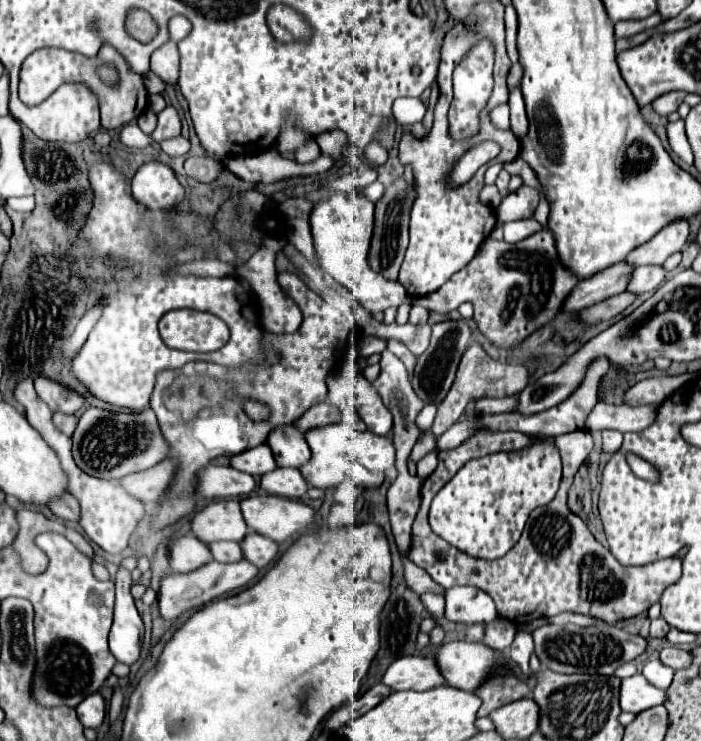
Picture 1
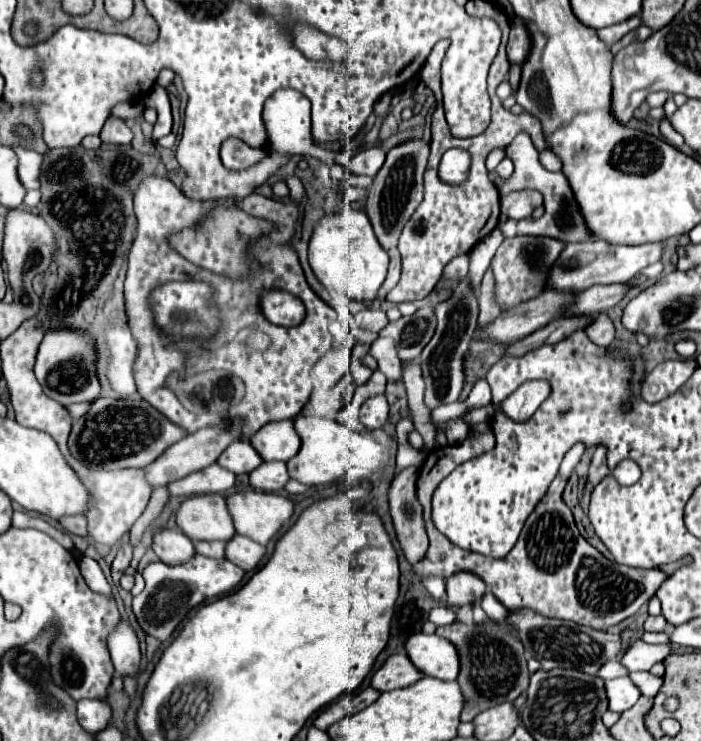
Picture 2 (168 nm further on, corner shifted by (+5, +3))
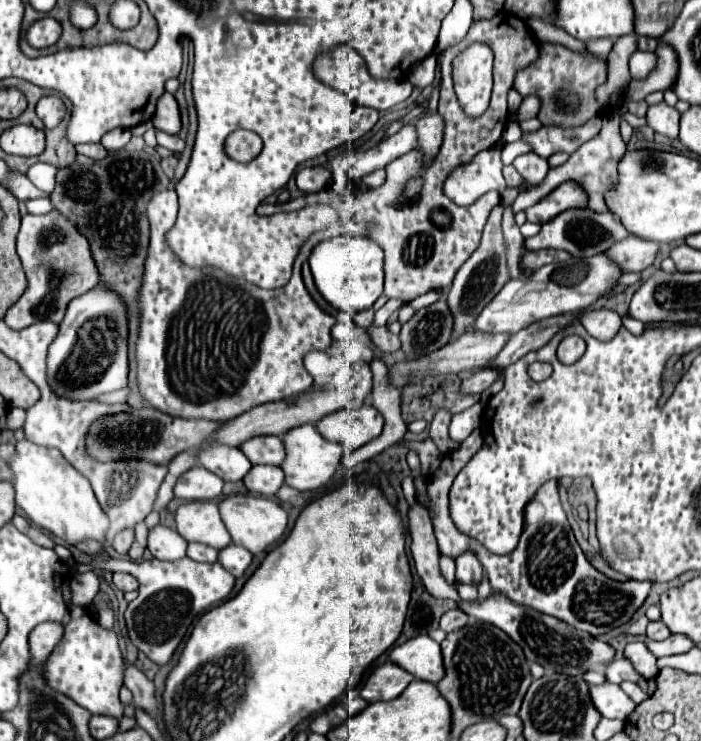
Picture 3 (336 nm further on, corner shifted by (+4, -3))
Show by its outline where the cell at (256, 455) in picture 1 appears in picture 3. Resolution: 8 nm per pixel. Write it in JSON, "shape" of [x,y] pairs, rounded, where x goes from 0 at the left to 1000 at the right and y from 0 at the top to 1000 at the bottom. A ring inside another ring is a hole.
{"shape":[[[301,599],[284,610],[284,626],[312,640],[321,650],[341,650],[358,634],[355,618],[341,605]]]}

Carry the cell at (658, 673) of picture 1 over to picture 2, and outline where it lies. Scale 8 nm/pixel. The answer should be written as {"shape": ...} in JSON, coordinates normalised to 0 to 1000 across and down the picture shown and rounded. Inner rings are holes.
{"shape":[[[922,907],[922,910],[899,910],[899,918],[913,931],[916,939],[936,939],[939,928],[944,926],[944,915],[930,912],[927,907]]]}

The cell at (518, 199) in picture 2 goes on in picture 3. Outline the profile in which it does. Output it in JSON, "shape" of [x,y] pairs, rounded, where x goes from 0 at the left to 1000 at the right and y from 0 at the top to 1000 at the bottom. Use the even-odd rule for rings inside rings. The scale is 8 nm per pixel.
{"shape":[[[806,246],[800,251],[795,251],[789,259],[783,259],[775,270],[769,270],[766,275],[755,278],[749,283],[752,297],[763,300],[763,302],[777,302],[786,294],[792,294],[797,286],[809,283],[809,281],[835,281],[837,278],[837,267],[829,259],[829,254],[823,248]]]}

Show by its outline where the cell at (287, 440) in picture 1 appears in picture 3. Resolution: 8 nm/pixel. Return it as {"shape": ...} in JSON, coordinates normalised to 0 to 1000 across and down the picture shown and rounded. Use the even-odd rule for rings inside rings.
{"shape":[[[364,588],[347,596],[344,607],[358,621],[358,626],[398,629],[407,621],[407,602],[401,588]]]}

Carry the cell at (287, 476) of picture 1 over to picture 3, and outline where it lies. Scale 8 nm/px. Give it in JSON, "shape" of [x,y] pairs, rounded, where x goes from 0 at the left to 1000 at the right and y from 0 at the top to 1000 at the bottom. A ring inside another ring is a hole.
{"shape":[[[361,629],[347,645],[355,664],[372,669],[392,669],[407,650],[407,640],[398,629]]]}

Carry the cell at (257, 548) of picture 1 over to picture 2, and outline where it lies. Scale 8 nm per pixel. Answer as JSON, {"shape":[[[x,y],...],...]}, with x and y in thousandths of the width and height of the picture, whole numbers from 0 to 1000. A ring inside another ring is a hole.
{"shape":[[[337,721],[328,731],[322,731],[322,753],[351,772],[362,769],[368,764],[377,745],[379,745],[377,737],[365,734],[362,729],[357,729],[351,723],[342,723],[342,721]]]}

